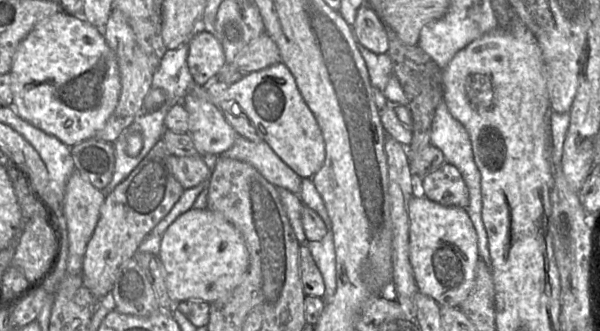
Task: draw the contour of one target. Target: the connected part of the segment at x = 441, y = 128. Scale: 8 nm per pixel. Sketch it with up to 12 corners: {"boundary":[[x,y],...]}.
{"boundary":[[444,101],[436,108],[430,144],[461,173],[479,258],[490,254],[482,220],[481,175],[465,127]]}

